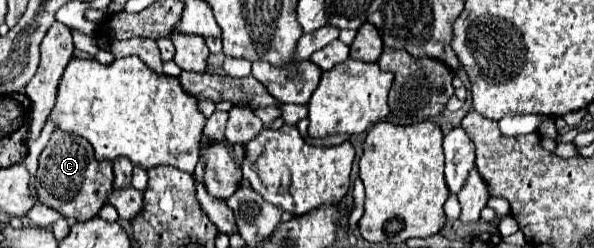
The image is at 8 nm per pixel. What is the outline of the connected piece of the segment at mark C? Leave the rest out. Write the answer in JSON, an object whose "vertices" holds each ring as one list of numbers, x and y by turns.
{"vertices":[[55,130,47,148,39,156,39,170,35,176,39,202,57,210,65,218,85,222,95,218,107,204,107,196,113,190,113,164,109,160,95,160,93,148,81,136]]}

